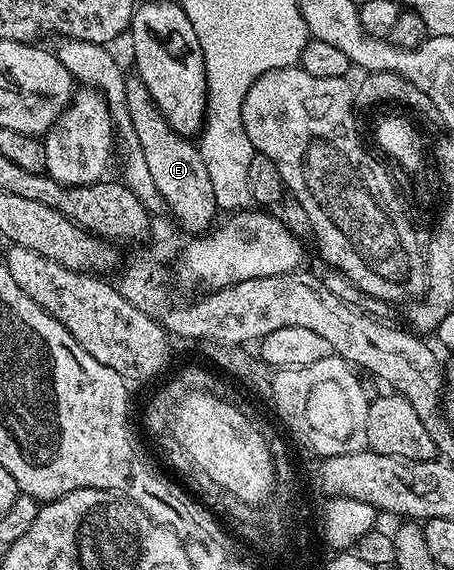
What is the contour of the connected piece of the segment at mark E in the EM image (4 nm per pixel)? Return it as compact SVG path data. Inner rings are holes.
M137 74L127 75L126 105L132 126L136 126L136 138L140 138L140 150L144 150L145 164L156 182L156 190L160 190L163 205L178 219L174 220L181 231L205 233L215 223L214 212L219 211L219 206L214 200L212 178L208 178L197 143L172 130L164 114L160 114L155 106L152 94L148 94L148 86L144 86Z

